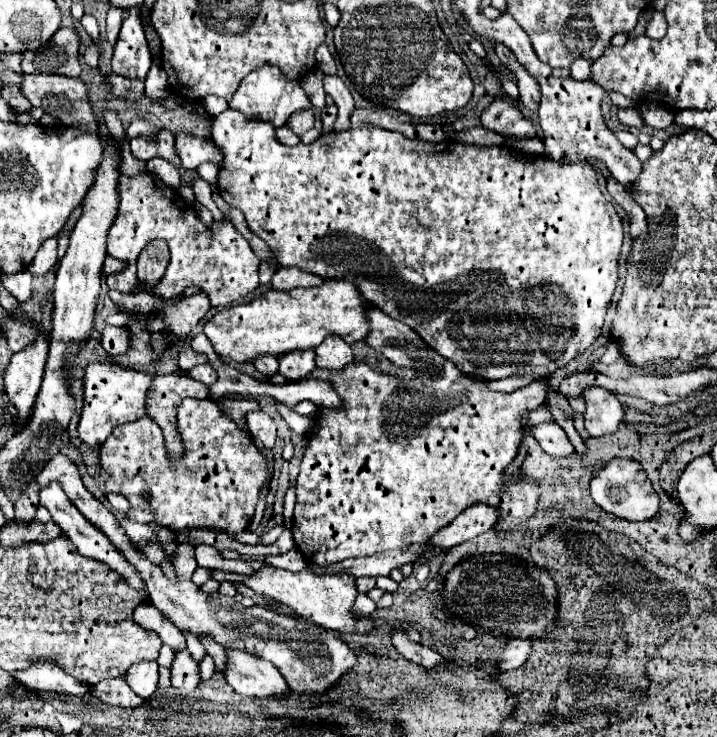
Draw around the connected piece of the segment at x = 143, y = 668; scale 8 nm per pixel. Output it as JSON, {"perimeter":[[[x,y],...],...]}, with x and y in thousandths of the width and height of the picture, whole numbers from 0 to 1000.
{"perimeter":[[[195,898],[181,906],[181,912],[173,917],[179,931],[195,944],[195,947],[209,947],[218,936],[220,925],[220,901],[218,898]]]}

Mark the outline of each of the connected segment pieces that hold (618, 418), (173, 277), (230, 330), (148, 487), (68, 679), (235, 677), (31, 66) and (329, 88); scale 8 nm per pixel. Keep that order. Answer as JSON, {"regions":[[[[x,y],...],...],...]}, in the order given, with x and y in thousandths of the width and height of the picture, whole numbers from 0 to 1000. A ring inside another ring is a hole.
{"regions":[[[[820,526],[815,532],[817,562],[815,575],[826,592],[845,592],[865,581],[870,573],[870,556],[862,540],[842,526]]],[[[198,233],[190,239],[170,242],[167,247],[167,285],[159,307],[149,320],[148,343],[156,350],[176,355],[173,366],[156,369],[151,374],[151,388],[179,399],[190,393],[190,350],[198,336],[212,326],[232,326],[237,336],[237,358],[229,372],[229,383],[215,391],[215,399],[223,404],[240,404],[254,399],[262,388],[276,388],[293,404],[296,415],[318,415],[340,404],[346,396],[360,391],[360,347],[351,342],[346,326],[326,312],[318,299],[312,304],[296,304],[287,309],[262,274],[254,266],[234,255],[218,236]],[[218,290],[218,293],[215,293]]],[[[452,380],[444,391],[410,391],[407,396],[374,393],[346,412],[304,421],[285,440],[285,453],[307,486],[326,491],[354,491],[360,483],[396,483],[410,475],[430,475],[449,467],[455,453],[471,453],[494,467],[513,453],[510,410],[494,385],[480,380]]],[[[296,540],[254,543],[254,548],[248,551],[248,578],[257,594],[259,619],[254,621],[254,627],[245,630],[234,627],[226,583],[212,570],[195,567],[184,575],[170,575],[167,581],[159,581],[153,594],[139,605],[142,635],[151,640],[148,668],[165,668],[176,673],[184,687],[176,700],[198,711],[220,708],[223,714],[237,716],[240,722],[265,716],[296,716],[321,725],[340,722],[357,695],[363,665],[374,657],[374,649],[379,646],[374,624],[360,613],[354,597],[340,583],[335,583]],[[201,670],[209,673],[206,681]]],[[[70,896],[47,898],[39,909],[25,912],[22,920],[31,923],[39,934],[70,936],[70,939],[84,939],[95,944],[117,944],[126,936],[120,928],[100,923],[100,917],[95,917],[89,909],[84,909]]],[[[315,882],[315,887],[318,904],[312,917],[329,942],[349,947],[377,947],[396,944],[404,936],[382,901],[368,898],[365,893],[346,885]]],[[[84,38],[61,62],[31,73],[33,100],[86,100],[112,103],[112,49],[106,41]]],[[[455,103],[452,106],[452,119],[455,119],[455,128],[460,128],[466,141],[471,144],[471,160],[466,166],[466,176],[469,179],[485,176],[488,174],[488,157],[494,152],[491,128],[485,125],[485,119],[480,117],[480,111],[471,103]]]]}

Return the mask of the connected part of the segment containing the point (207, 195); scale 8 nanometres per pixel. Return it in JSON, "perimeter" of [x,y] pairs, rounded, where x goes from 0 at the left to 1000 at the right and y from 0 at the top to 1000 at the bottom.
{"perimeter":[[[279,239],[271,242],[271,263],[273,263],[273,271],[298,290],[298,299],[307,301],[310,299],[310,288],[304,285],[304,280],[296,271],[296,252],[285,242],[279,242]]]}

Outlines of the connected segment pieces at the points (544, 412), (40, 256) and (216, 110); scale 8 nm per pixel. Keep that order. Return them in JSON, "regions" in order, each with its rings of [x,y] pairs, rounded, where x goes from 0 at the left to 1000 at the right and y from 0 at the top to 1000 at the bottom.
{"regions":[[[[762,548],[756,554],[748,554],[748,556],[736,559],[736,578],[739,581],[745,581],[745,578],[750,578],[756,573],[770,573],[770,562],[764,559],[764,551]]],[[[70,323],[67,328],[61,328],[53,339],[53,345],[47,347],[45,358],[39,361],[39,369],[45,374],[56,374],[56,372],[64,372],[78,355],[81,355],[81,347],[78,347],[78,323]]],[[[297,129],[285,133],[283,144],[296,157],[303,157],[319,147],[319,142],[314,134]]]]}

